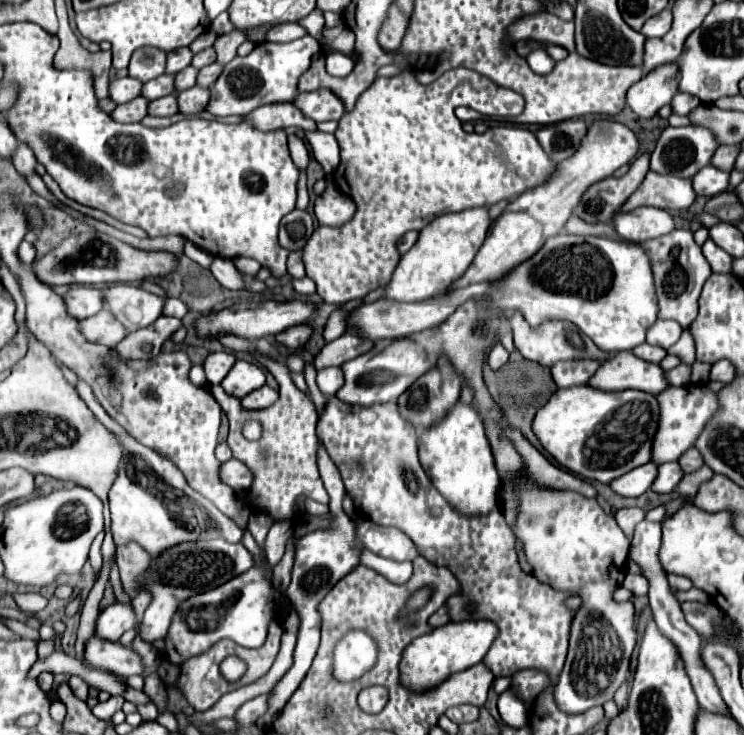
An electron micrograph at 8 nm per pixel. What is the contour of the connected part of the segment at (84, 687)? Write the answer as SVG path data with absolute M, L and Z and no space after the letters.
M71 676L69 679L69 686L74 695L81 700L86 700L89 694L89 685L78 676Z

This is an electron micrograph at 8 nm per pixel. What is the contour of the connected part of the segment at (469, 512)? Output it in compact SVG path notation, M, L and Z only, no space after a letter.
M456 403L442 423L422 431L418 453L428 479L458 513L466 517L478 517L488 515L498 507L500 477L494 467L494 457L484 433L484 425L472 405Z

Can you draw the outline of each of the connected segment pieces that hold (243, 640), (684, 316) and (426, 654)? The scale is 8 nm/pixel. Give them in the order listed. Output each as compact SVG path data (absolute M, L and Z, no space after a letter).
M254 565L228 583L186 599L176 611L168 637L164 639L164 655L170 663L180 665L190 657L208 651L220 639L232 639L242 647L262 647L268 635L268 625L274 621L278 607L280 593L266 577L266 567Z
M676 229L662 239L652 239L650 245L642 245L650 257L650 267L654 273L654 287L658 297L658 317L660 319L674 319L684 329L698 315L698 297L702 291L704 281L710 277L710 265L706 263L700 247L694 243L690 231Z
M460 621L449 622L428 635L422 635L414 639L404 651L400 659L400 681L402 687L414 691L414 693L424 693L434 687L438 687L442 681L446 681L452 673L458 673L462 669L468 669L470 665L476 665L482 661L486 651L492 645L492 639L496 639L496 627L486 621Z

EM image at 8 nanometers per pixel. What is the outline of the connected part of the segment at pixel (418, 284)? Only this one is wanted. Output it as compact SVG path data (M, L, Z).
M472 207L460 213L440 215L426 225L414 247L400 259L390 283L386 285L384 297L394 301L422 301L446 293L450 283L464 275L466 267L470 267L474 255L482 247L492 225L488 209L490 207Z

